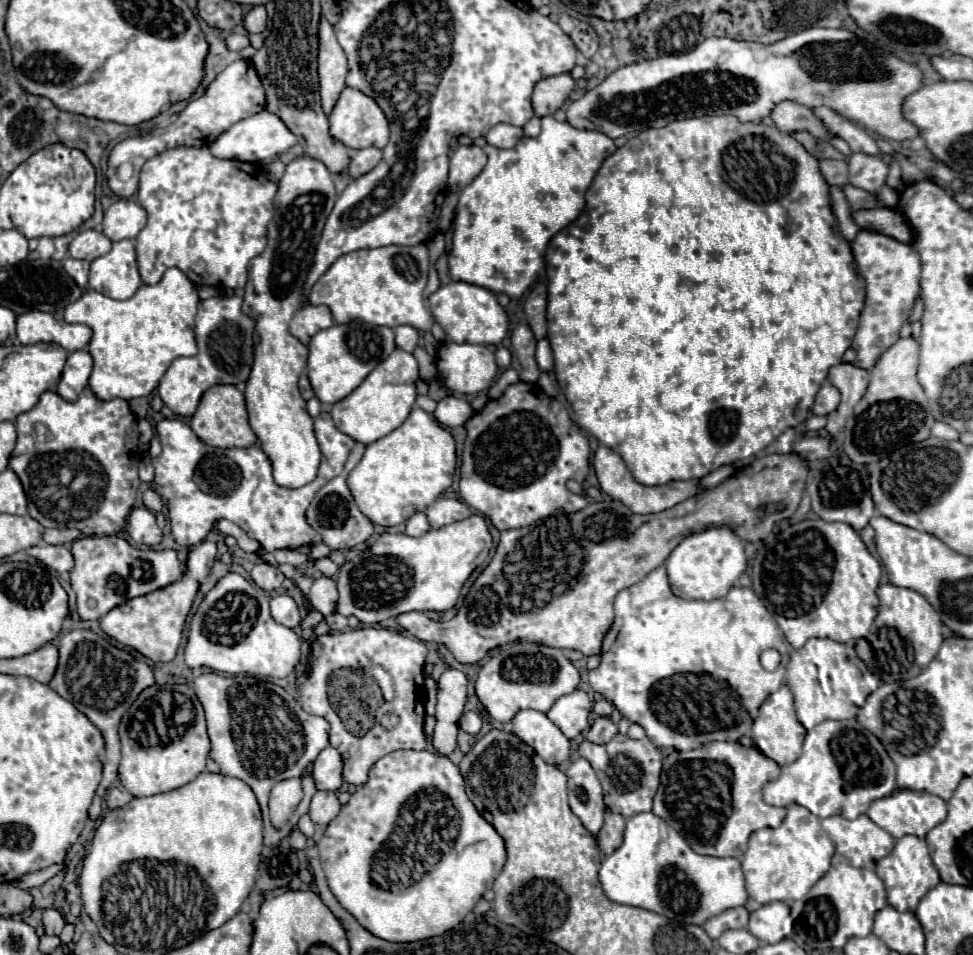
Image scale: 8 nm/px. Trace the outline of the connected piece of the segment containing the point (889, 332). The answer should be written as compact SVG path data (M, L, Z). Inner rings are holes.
M861 230L851 242L851 248L857 268L867 280L865 308L861 312L861 322L851 344L851 348L857 352L857 360L853 362L853 366L873 370L879 354L883 354L883 350L889 350L899 340L899 330L909 318L911 308L915 306L915 300L919 296L921 262L919 254L909 244L901 244L873 230Z

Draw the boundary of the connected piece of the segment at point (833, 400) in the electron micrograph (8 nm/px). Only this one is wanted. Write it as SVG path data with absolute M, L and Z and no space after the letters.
M823 382L821 390L815 396L815 404L813 404L811 412L817 416L827 416L835 410L835 406L839 406L839 400L841 400L839 390L831 382Z

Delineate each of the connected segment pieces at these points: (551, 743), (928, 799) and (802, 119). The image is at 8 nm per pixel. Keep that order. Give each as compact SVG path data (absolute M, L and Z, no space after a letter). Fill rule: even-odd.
M521 710L513 720L513 732L535 752L553 766L569 760L571 746L569 738L543 714L537 710Z
M895 790L891 792L891 796L887 798L879 798L875 800L869 810L867 816L877 824L883 826L883 830L887 830L893 838L903 838L907 834L915 834L919 838L925 838L925 834L935 828L939 822L943 822L943 818L947 816L947 804L945 800L941 800L939 796L933 796L929 792L915 792L915 790Z
M789 100L779 102L775 106L775 110L771 112L771 118L781 132L793 134L799 130L807 130L809 134L813 134L819 140L831 138L831 132L823 126L823 122L819 122L819 118L813 114L813 110L797 104L797 102L789 102Z

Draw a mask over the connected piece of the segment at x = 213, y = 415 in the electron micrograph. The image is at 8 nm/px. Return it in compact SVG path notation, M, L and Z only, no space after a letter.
M217 384L207 390L197 406L197 412L193 414L189 422L191 430L209 446L217 448L247 448L257 442L255 432L249 426L247 410L245 410L245 398L243 394L231 386L231 384Z

